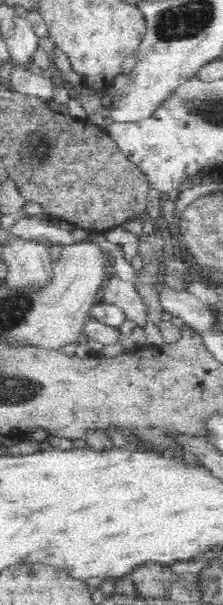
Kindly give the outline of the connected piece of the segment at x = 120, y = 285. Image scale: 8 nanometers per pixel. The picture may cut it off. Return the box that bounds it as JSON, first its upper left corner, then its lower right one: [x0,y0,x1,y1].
[99,268,147,327]

